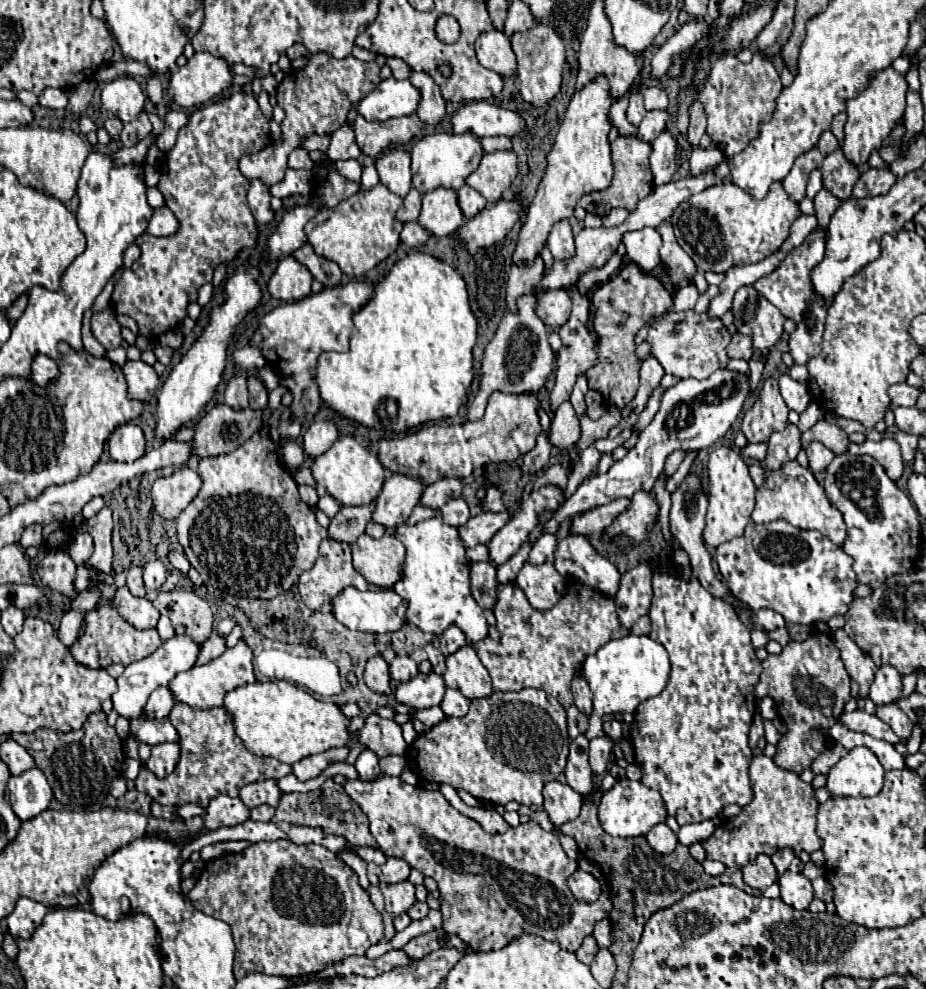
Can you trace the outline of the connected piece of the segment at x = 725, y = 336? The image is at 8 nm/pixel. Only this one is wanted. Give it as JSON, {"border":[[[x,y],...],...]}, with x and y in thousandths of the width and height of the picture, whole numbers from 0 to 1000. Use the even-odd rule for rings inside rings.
{"border":[[[747,312],[734,316],[719,316],[715,325],[704,329],[698,345],[704,347],[704,359],[713,365],[717,375],[734,383],[765,383],[771,375],[786,369],[784,349],[788,345],[788,337],[778,323],[767,323],[762,316],[754,319]]]}

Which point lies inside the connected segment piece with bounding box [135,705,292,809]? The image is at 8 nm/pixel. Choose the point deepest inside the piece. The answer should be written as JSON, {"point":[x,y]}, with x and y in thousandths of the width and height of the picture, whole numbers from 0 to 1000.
{"point":[230,769]}

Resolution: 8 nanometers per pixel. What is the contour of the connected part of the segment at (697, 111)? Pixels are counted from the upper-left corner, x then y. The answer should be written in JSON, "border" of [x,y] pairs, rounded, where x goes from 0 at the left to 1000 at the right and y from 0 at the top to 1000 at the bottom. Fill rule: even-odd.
{"border":[[[752,100],[752,102],[747,104],[747,108],[743,110],[743,118],[745,118],[743,143],[745,143],[747,151],[752,151],[756,139],[758,139],[760,132],[762,132],[762,114],[760,114],[760,108],[758,108],[756,100]]]}

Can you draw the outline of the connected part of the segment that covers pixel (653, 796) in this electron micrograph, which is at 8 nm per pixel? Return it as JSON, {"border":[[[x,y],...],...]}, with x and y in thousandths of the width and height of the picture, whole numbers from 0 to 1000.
{"border":[[[672,788],[659,800],[652,802],[646,818],[646,826],[652,840],[663,846],[691,846],[691,844],[698,844],[706,834],[717,832],[721,826],[721,820],[719,820],[717,808],[713,806],[713,802],[708,802],[708,798],[700,798],[691,790]]]}

